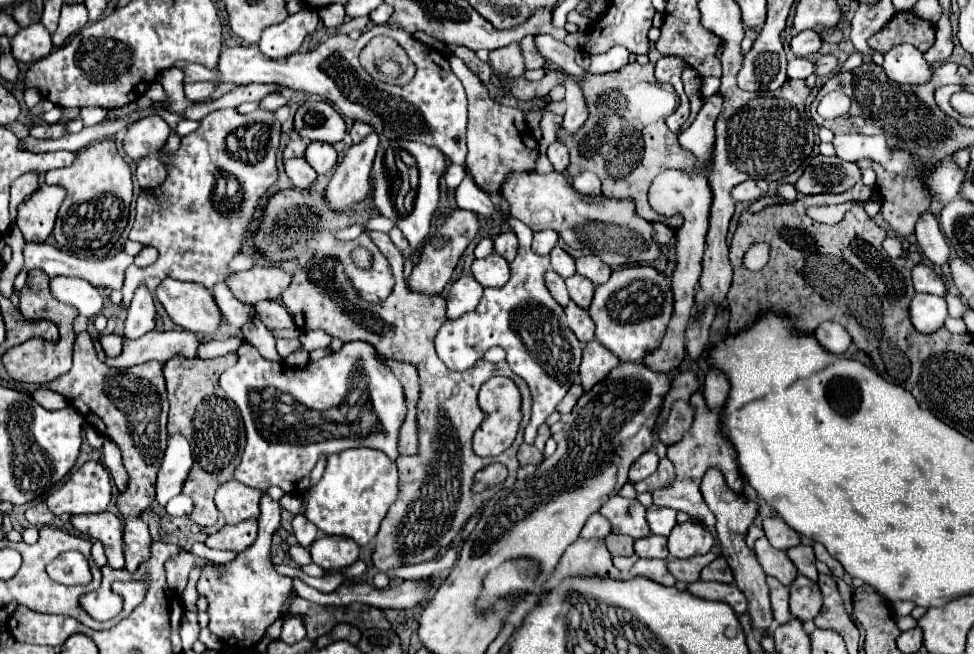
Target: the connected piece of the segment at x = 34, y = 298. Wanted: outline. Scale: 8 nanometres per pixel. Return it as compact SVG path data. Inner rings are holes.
M33 269L19 293L19 309L29 319L49 319L59 327L59 343L55 343L55 379L69 371L73 351L73 319L79 315L71 305L59 303L49 291L49 277L41 269Z

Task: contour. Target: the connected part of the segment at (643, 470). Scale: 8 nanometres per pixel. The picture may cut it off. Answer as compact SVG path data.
M651 449L647 453L643 453L629 469L629 481L631 483L637 483L637 481L643 481L647 479L651 473L657 471L657 463L659 463L659 457L657 453Z

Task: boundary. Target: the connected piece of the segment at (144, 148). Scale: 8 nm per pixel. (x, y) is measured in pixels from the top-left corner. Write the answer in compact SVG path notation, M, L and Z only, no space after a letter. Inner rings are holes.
M159 115L139 119L127 129L127 135L123 139L123 149L127 157L139 161L163 149L169 133L171 133L169 125Z

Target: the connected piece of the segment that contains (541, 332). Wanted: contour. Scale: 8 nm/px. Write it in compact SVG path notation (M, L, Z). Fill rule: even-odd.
M465 175L461 185L455 189L455 203L457 207L475 211L481 217L507 219L519 237L519 253L517 259L511 261L509 283L499 289L485 289L481 305L473 313L467 313L457 321L447 321L437 333L435 349L439 359L451 371L465 371L473 367L473 363L481 359L487 349L503 347L507 353L509 367L529 385L531 391L531 421L525 427L525 443L533 443L539 425L545 423L545 419L555 411L557 403L565 397L567 389L579 379L581 343L567 327L563 307L553 301L551 293L545 287L543 275L551 265L547 255L541 257L531 251L533 231L525 223L511 219L507 213L499 211L491 203L489 195L481 191L469 175Z

